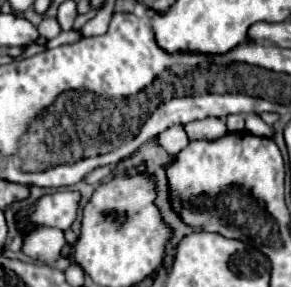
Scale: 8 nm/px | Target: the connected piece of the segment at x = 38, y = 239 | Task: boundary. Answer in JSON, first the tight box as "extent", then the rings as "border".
{"extent":[23,227,67,265],"border":[[[43,227],[25,237],[23,253],[37,259],[39,263],[53,265],[57,259],[63,257],[65,245],[67,245],[67,241],[65,241],[65,233],[61,229]]]}

